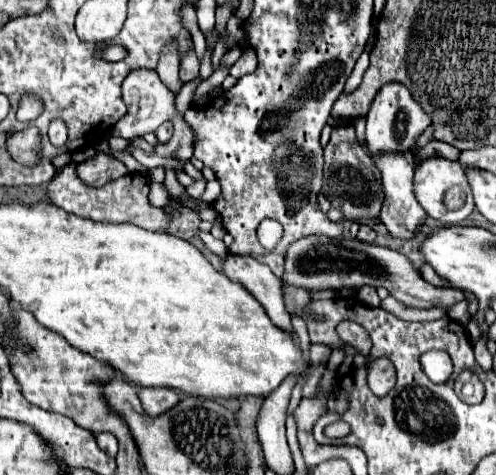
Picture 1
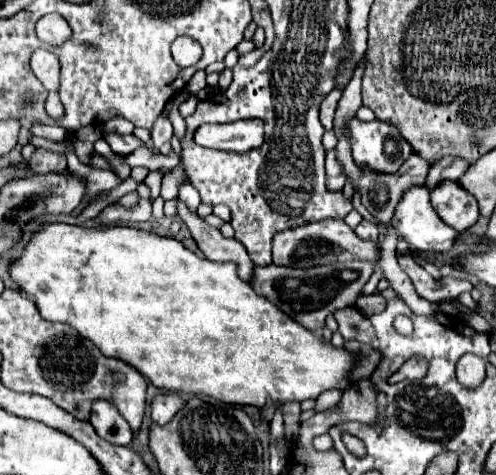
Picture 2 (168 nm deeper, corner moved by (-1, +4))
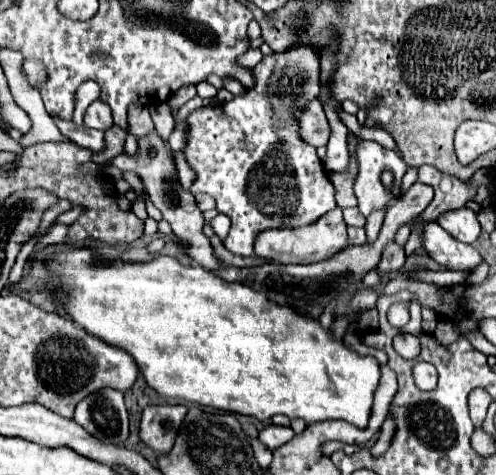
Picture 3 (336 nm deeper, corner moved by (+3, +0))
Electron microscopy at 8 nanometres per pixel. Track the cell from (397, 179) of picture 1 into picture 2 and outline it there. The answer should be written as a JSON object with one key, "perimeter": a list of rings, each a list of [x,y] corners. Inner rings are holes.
{"perimeter":[[[414,186],[402,196],[402,200],[398,204],[398,210],[394,212],[394,218],[392,218],[390,224],[418,252],[450,252],[452,244],[458,238],[458,232],[454,228],[450,228],[448,224],[444,224],[440,220],[440,216],[436,214],[436,210],[432,208],[430,192],[424,186]]]}

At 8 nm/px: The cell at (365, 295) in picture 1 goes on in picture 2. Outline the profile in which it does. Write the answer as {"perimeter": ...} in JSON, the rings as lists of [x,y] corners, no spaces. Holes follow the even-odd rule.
{"perimeter":[[[370,294],[370,296],[358,296],[356,300],[356,310],[364,316],[374,316],[380,314],[386,308],[386,300],[380,294]]]}

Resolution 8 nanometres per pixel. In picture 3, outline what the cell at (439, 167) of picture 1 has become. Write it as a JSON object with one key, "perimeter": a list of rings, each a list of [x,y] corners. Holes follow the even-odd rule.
{"perimeter":[[[458,208],[444,212],[438,216],[438,224],[456,240],[462,240],[466,244],[472,244],[480,234],[480,224],[476,218],[476,212],[470,208]]]}

